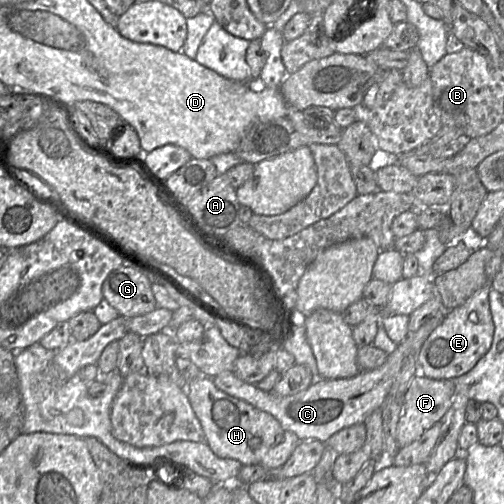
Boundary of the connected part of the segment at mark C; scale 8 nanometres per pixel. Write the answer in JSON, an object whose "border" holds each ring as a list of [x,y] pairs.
{"border":[[[443,311],[416,332],[409,333],[380,367],[361,371],[348,379],[316,379],[306,390],[295,395],[282,397],[263,391],[255,384],[242,381],[233,372],[223,372],[213,377],[213,381],[216,387],[226,394],[271,414],[284,430],[293,432],[301,441],[319,440],[326,443],[335,433],[364,423],[374,410],[381,408],[405,360],[411,354],[418,354],[425,340],[442,323],[445,313],[446,311]]]}

